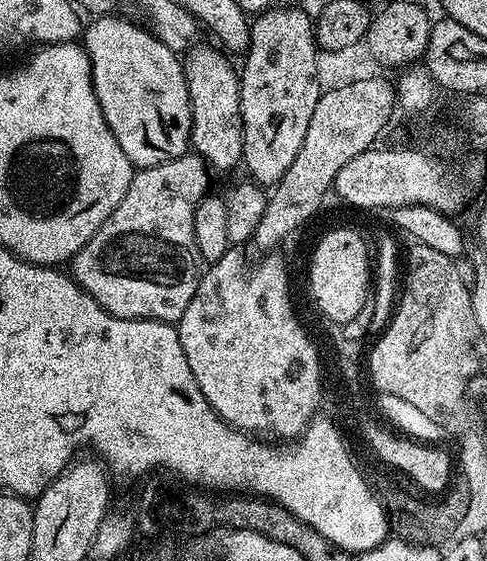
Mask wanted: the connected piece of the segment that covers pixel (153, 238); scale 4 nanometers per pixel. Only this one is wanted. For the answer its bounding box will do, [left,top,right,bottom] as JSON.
[69,152,209,323]

